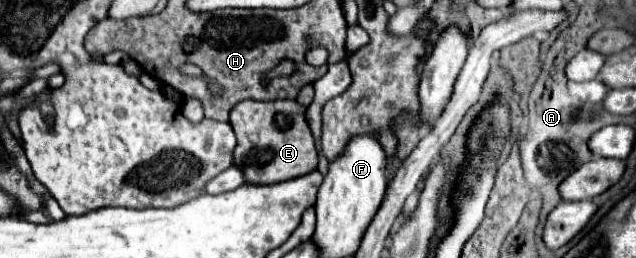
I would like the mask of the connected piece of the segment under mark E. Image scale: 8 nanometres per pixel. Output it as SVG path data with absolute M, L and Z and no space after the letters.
M241 101L231 111L231 127L237 133L237 149L235 149L235 165L241 167L245 173L247 183L255 185L271 185L289 181L307 173L313 173L319 163L319 153L315 147L315 137L309 129L309 123L305 119L307 107L301 107L297 101Z

